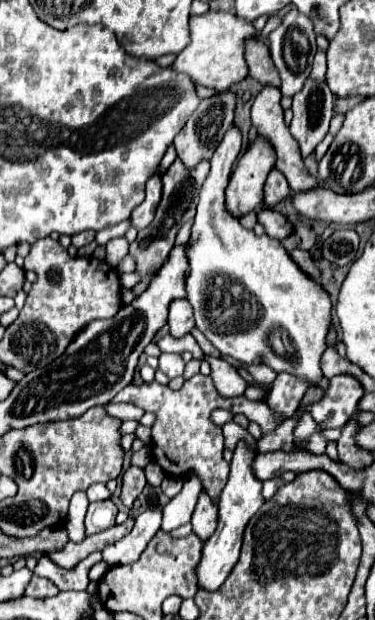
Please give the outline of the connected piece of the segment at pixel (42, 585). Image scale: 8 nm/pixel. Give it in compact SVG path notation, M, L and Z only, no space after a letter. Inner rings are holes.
M33 576L31 582L25 588L23 596L33 596L33 598L45 598L45 596L55 596L59 594L59 588L53 586L53 582L47 582L45 578Z

